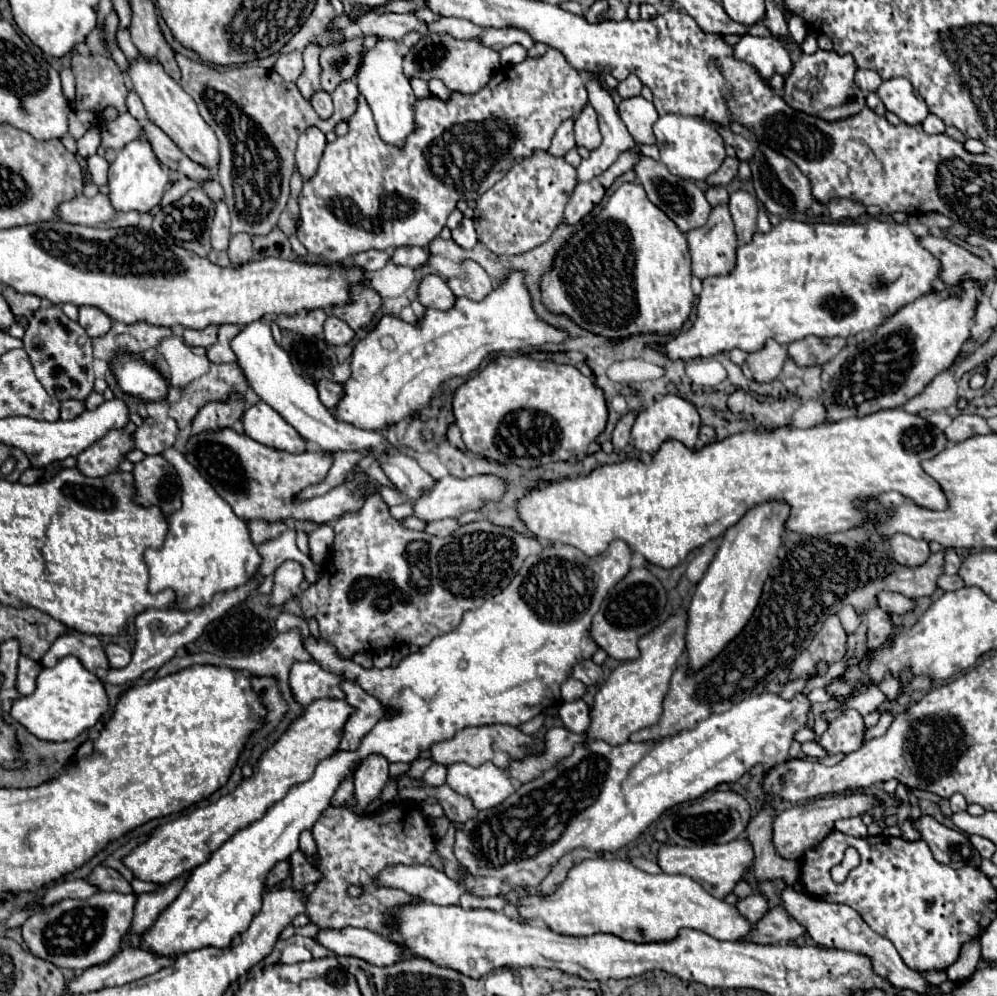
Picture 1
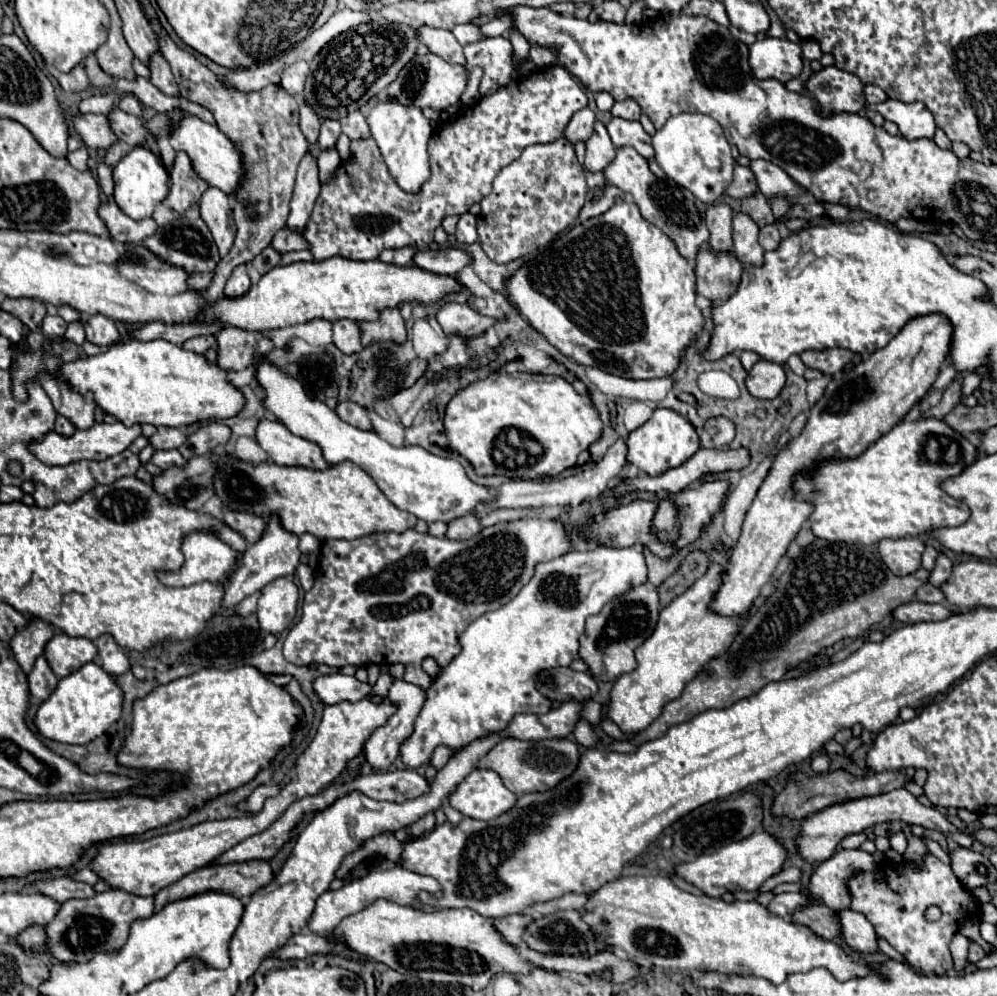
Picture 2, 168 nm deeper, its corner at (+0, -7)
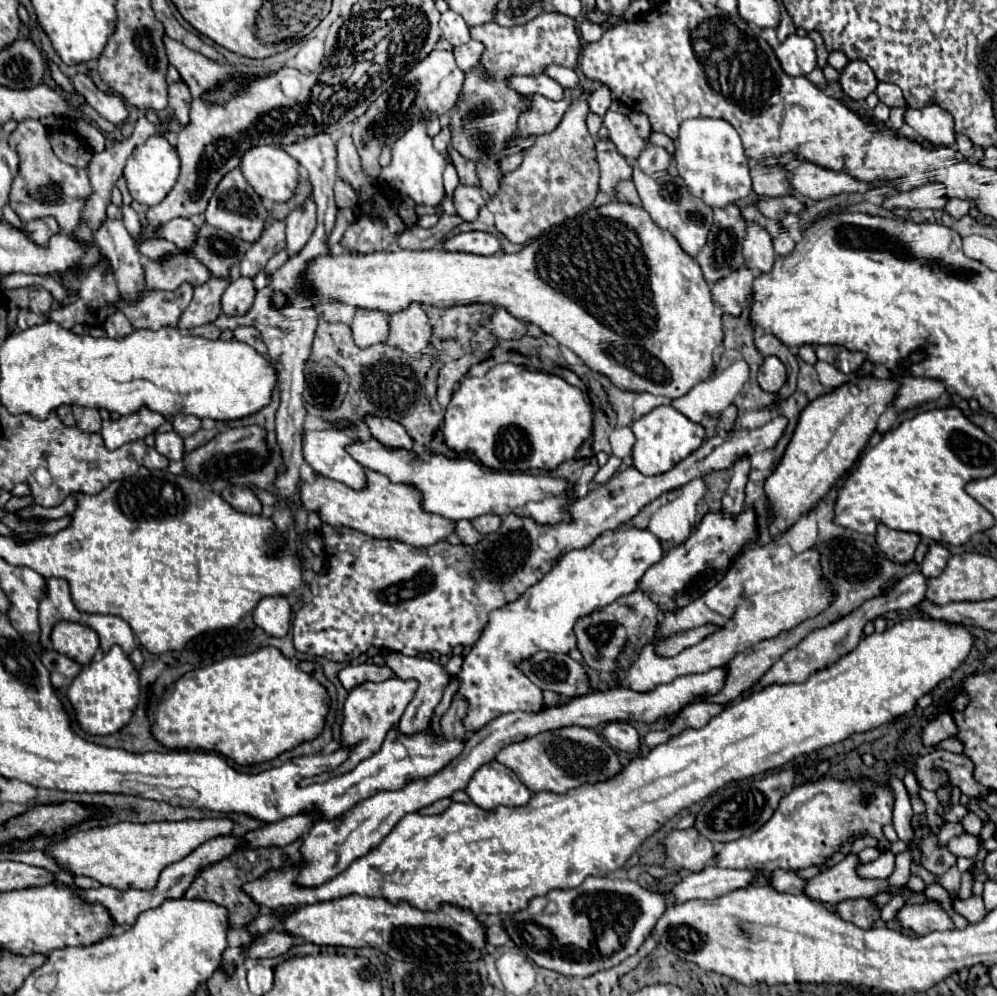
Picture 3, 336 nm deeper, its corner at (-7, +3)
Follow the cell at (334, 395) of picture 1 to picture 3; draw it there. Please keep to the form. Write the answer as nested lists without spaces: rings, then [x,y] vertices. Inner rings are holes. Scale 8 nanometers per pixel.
[[[369,417],[369,419],[365,419],[365,423],[367,423],[367,427],[371,429],[373,437],[375,437],[385,449],[407,449],[407,451],[415,453],[415,449],[413,449],[413,439],[411,439],[409,433],[405,431],[405,427],[399,425],[397,421]]]

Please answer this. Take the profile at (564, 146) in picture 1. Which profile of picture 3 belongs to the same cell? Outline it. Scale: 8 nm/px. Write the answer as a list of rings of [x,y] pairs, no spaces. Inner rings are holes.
[[[601,85],[601,87],[597,87],[595,91],[593,91],[593,95],[591,95],[591,99],[589,99],[589,111],[593,111],[593,113],[597,113],[597,115],[605,115],[607,113],[607,109],[609,109],[609,105],[611,105],[611,91],[609,91],[609,87],[607,85]]]

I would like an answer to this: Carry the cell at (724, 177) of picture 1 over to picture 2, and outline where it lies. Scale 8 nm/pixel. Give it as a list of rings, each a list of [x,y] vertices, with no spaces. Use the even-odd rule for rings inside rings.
[[[736,165],[734,167],[734,179],[732,183],[726,187],[726,195],[734,197],[734,199],[742,199],[742,197],[748,197],[756,191],[756,181],[754,181],[754,175],[748,167],[740,167]]]

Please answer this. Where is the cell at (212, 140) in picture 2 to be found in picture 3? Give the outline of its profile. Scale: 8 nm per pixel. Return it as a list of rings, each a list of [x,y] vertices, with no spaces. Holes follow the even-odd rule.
[[[253,147],[241,159],[241,169],[249,185],[271,201],[285,203],[295,195],[299,185],[299,163],[277,147]]]

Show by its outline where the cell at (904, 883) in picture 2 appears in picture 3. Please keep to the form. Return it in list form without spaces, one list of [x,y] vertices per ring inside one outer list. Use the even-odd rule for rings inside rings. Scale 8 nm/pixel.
[[[929,903],[929,907],[903,907],[897,913],[897,921],[901,923],[901,927],[911,929],[917,935],[947,931],[955,927],[951,917],[941,907],[937,907],[937,903]]]

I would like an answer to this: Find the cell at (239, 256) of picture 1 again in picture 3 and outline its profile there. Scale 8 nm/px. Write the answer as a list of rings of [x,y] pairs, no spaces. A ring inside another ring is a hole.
[[[237,277],[231,281],[221,297],[221,311],[225,315],[243,315],[251,309],[255,299],[255,287],[251,279]]]

